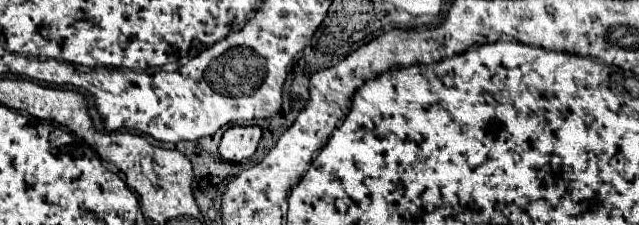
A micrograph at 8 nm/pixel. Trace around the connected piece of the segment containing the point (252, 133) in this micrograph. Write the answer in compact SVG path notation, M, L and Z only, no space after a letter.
M229 127L219 145L219 153L225 161L243 161L251 157L257 149L257 143L261 139L259 127Z

